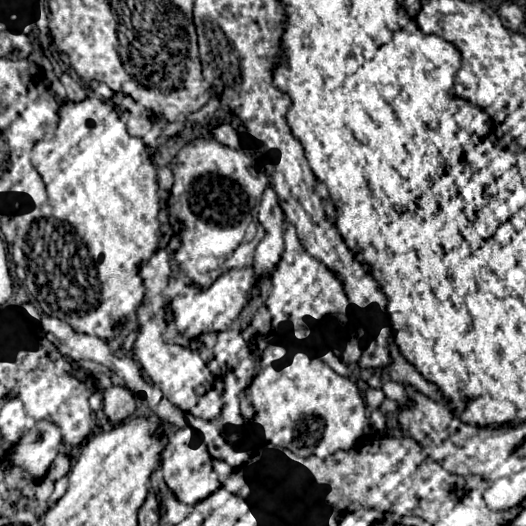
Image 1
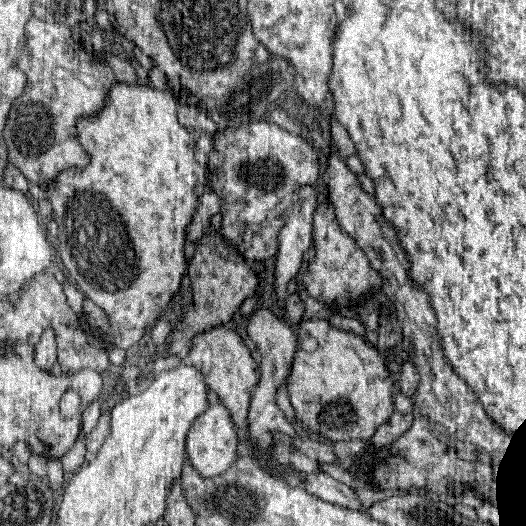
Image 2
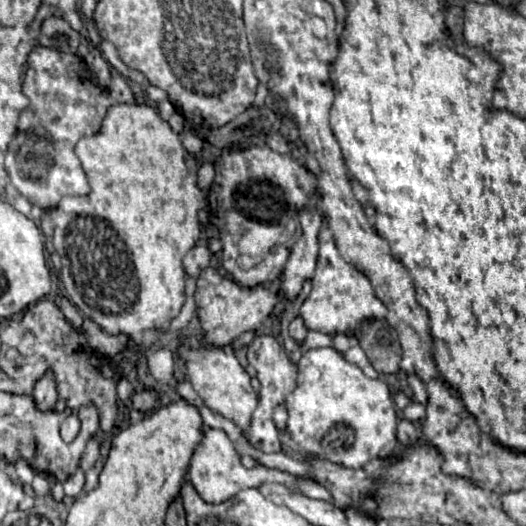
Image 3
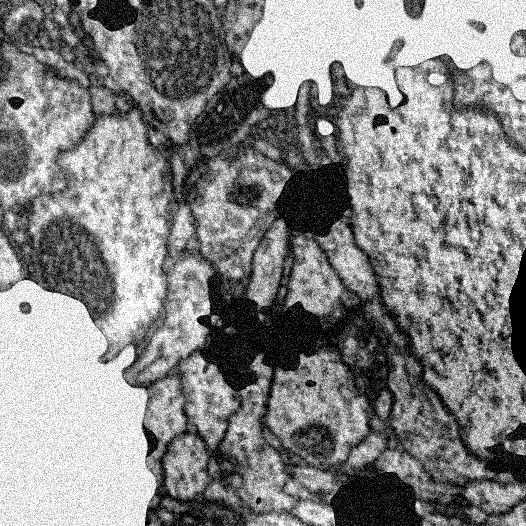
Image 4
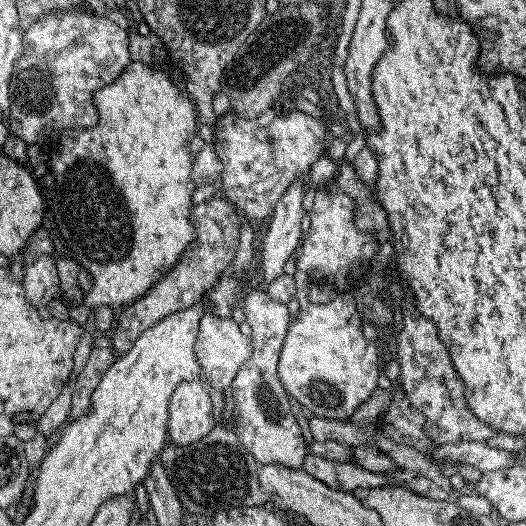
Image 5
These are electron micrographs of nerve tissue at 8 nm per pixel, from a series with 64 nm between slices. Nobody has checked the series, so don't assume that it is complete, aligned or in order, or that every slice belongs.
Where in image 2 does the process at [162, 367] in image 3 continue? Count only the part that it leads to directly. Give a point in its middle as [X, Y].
[162, 331]

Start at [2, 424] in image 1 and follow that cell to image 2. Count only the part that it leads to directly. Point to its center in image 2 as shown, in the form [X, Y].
[46, 348]

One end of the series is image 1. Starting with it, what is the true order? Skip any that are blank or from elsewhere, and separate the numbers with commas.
1, 3, 2, 4, 5

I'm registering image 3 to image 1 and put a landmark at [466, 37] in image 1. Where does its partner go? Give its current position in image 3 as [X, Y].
[511, 47]

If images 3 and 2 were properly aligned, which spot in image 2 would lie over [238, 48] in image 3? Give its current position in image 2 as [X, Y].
[233, 19]

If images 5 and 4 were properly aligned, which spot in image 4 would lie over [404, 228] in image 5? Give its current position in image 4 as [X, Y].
[386, 273]

